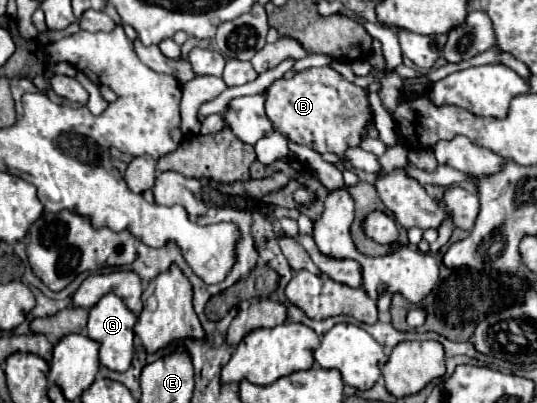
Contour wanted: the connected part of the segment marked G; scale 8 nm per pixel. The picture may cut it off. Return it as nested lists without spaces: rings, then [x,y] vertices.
[[[105,294],[91,310],[89,310],[89,324],[87,336],[99,342],[99,362],[111,370],[125,372],[133,358],[133,326],[137,316],[123,304],[123,300],[115,294]]]

